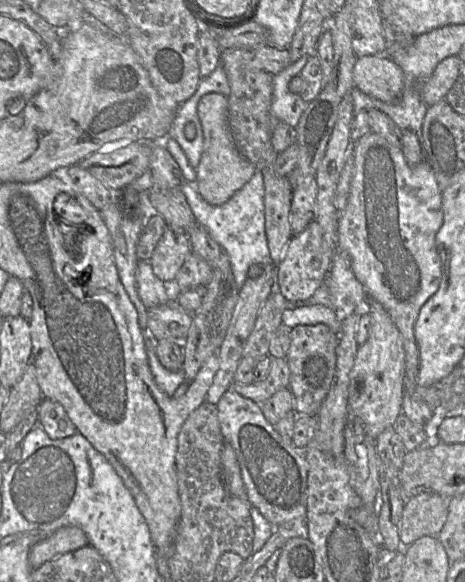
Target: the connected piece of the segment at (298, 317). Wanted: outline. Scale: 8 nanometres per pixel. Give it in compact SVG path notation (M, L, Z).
M304 304L293 309L285 309L282 312L281 318L283 325L289 327L290 329L297 325L325 324L338 335L339 340L342 315L331 308L320 304Z

